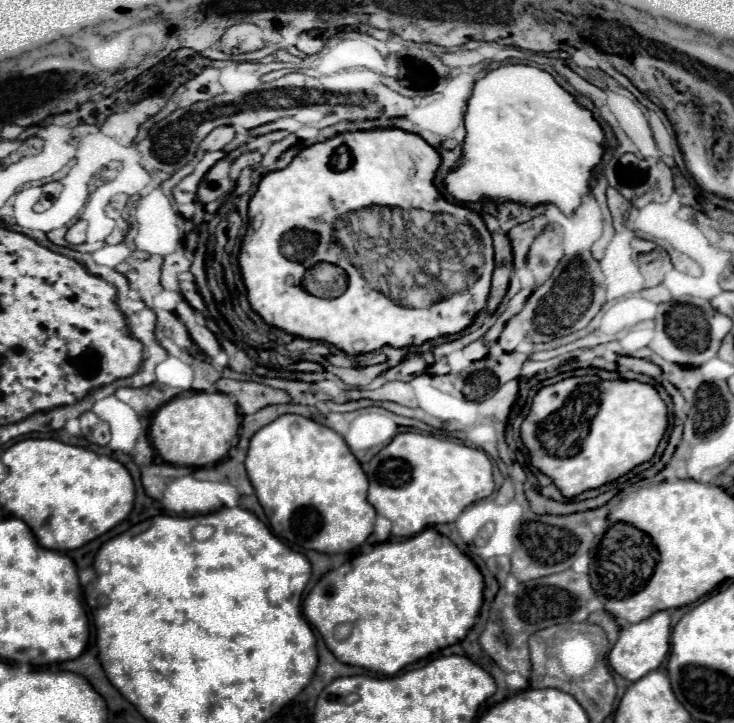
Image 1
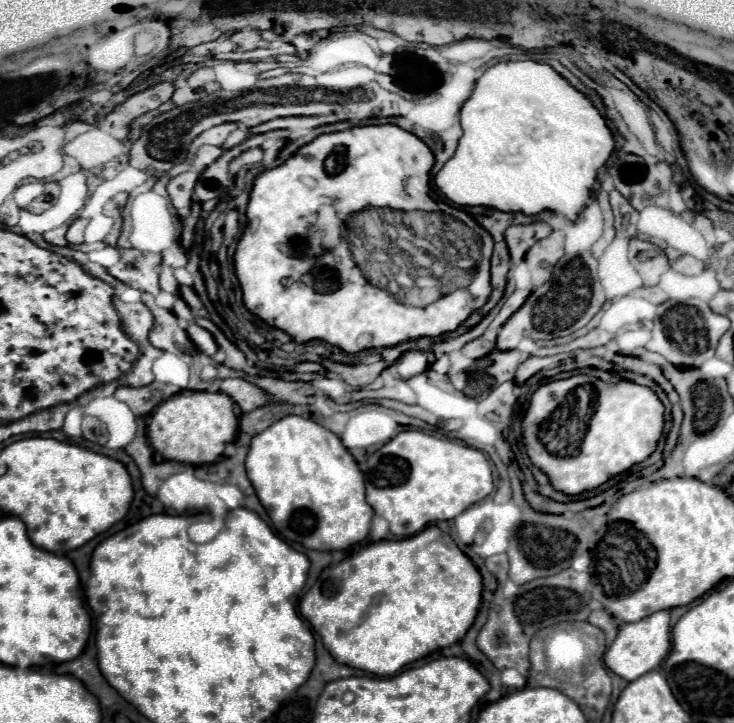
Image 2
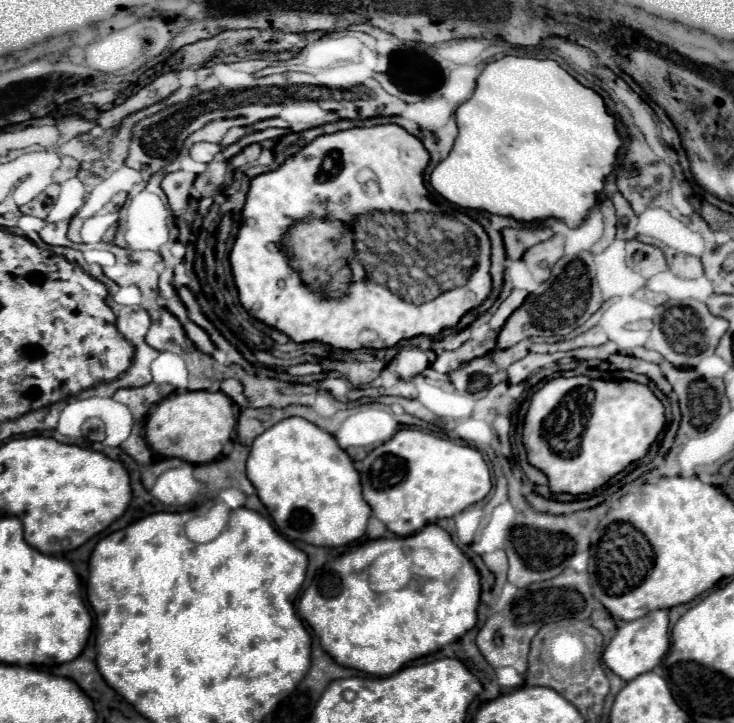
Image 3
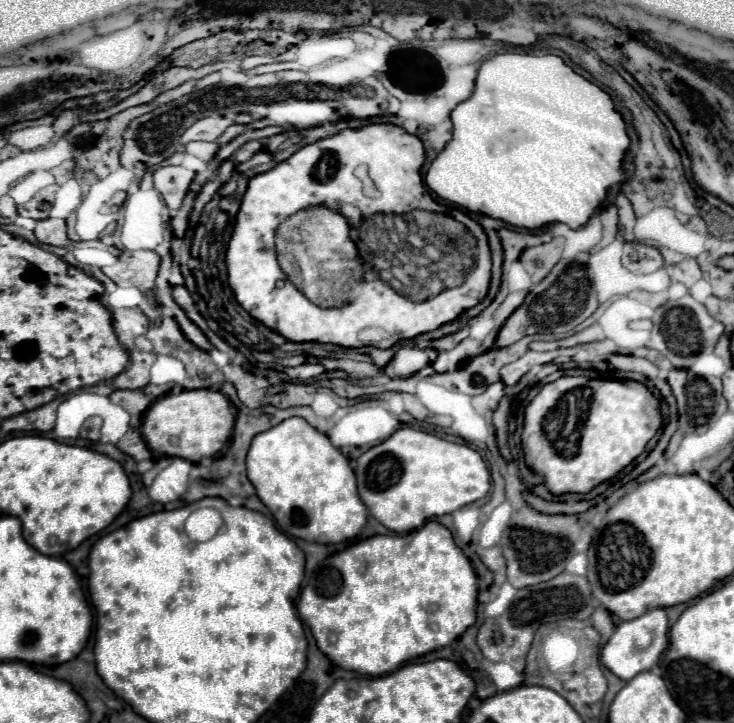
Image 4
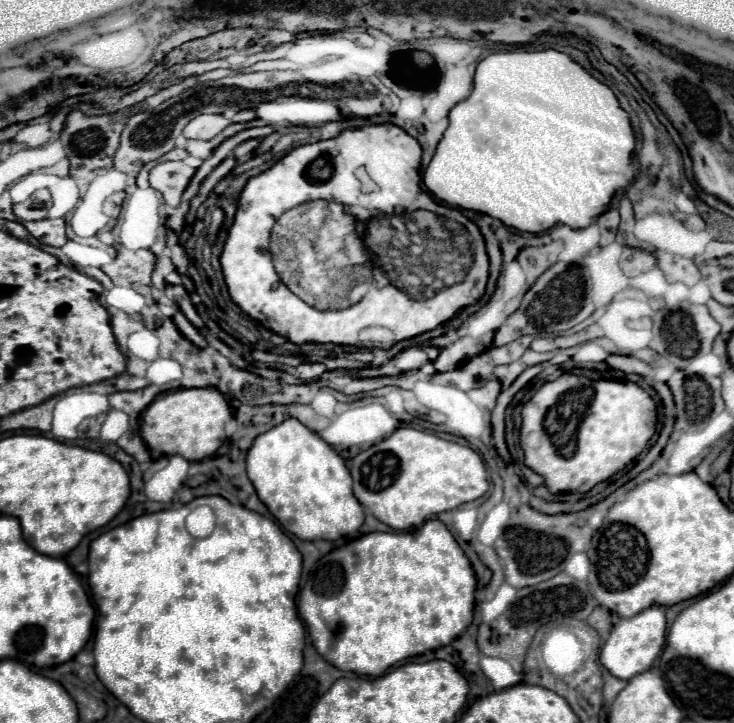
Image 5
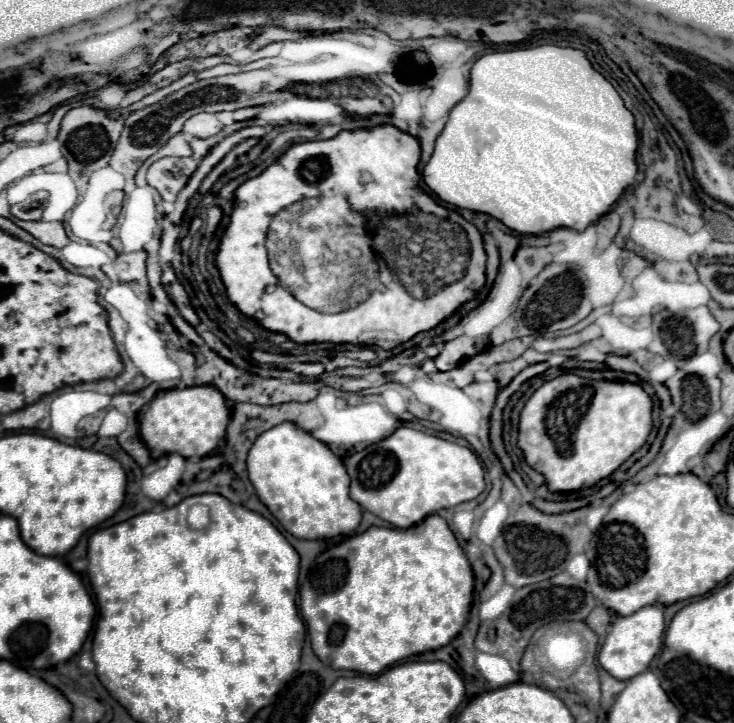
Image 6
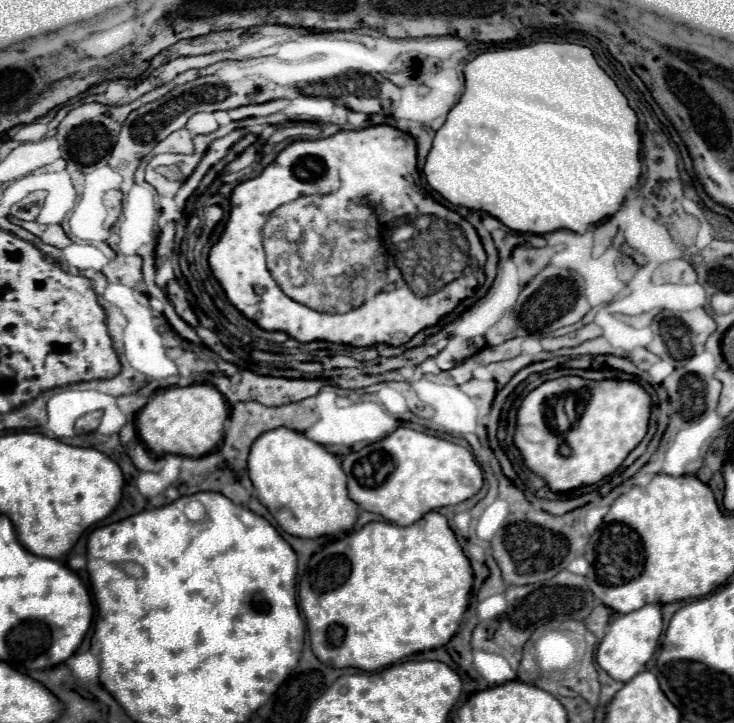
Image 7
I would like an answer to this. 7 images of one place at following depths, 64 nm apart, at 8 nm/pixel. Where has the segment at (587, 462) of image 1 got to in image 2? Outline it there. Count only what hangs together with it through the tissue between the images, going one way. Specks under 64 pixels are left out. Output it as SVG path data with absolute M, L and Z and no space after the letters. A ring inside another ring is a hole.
M584 374L540 386L522 420L530 462L546 472L554 490L570 496L594 490L608 478L646 460L656 450L662 428L664 404L650 388L625 379L606 384Z

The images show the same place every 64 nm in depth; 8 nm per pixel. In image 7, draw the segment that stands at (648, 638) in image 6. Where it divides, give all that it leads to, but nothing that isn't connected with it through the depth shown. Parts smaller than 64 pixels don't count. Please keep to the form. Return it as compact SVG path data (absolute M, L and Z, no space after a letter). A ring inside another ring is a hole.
M646 604L640 610L634 610L630 614L618 614L608 624L608 632L602 638L596 652L596 662L614 680L628 682L632 676L636 676L636 672L644 670L646 662L652 658L658 646L660 634L662 634L662 612L658 604Z

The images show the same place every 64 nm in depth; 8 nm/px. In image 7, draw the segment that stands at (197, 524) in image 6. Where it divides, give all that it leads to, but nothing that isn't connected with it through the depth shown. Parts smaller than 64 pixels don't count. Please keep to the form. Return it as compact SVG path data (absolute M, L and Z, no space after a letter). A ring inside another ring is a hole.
M190 502L190 504L186 504L186 516L188 516L190 520L196 520L196 522L204 520L204 506L202 506L200 502Z

